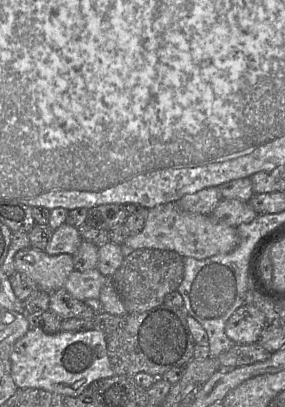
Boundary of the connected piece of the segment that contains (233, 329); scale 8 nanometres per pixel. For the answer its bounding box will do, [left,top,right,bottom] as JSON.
[225,305,266,345]

